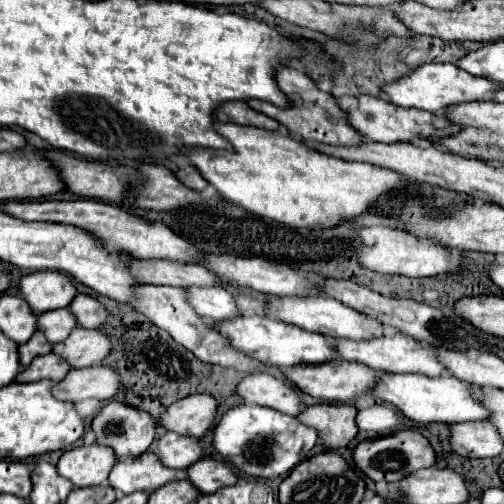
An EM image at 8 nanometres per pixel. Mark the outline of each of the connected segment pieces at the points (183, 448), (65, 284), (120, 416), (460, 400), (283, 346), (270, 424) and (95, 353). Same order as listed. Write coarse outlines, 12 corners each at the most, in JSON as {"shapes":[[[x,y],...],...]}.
{"shapes":[[[166,432],[156,454],[168,468],[188,468],[204,458],[192,436]],[[64,272],[20,280],[34,312],[68,308],[78,294]],[[108,402],[92,422],[96,442],[116,458],[144,454],[158,422]],[[384,374],[372,392],[406,418],[476,422],[492,412],[456,376]],[[266,316],[214,324],[270,366],[322,364],[336,344]],[[234,406],[214,448],[240,474],[290,472],[318,434],[266,406]],[[76,328],[52,352],[72,368],[100,364],[112,340],[100,330]]]}

